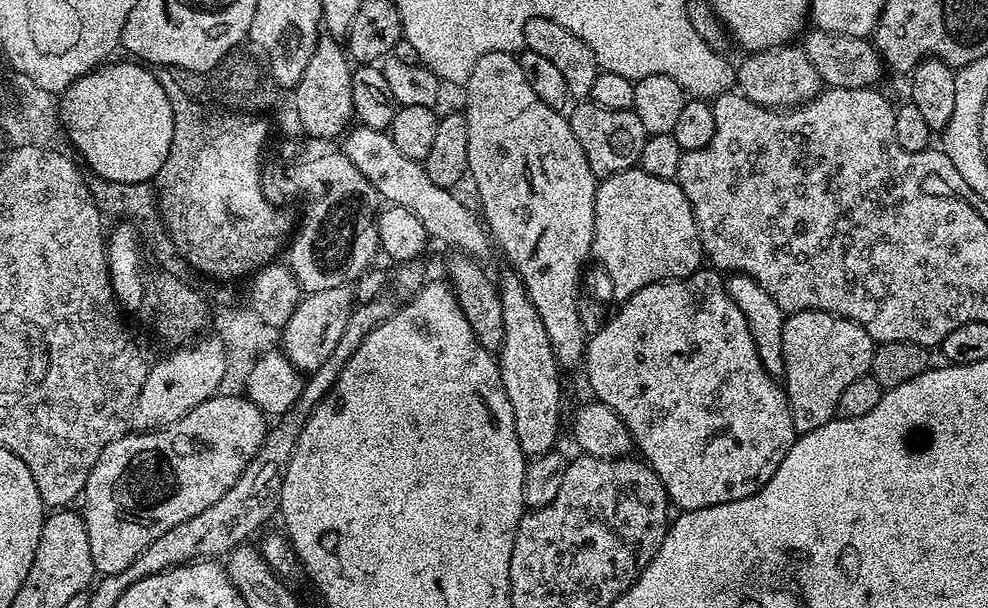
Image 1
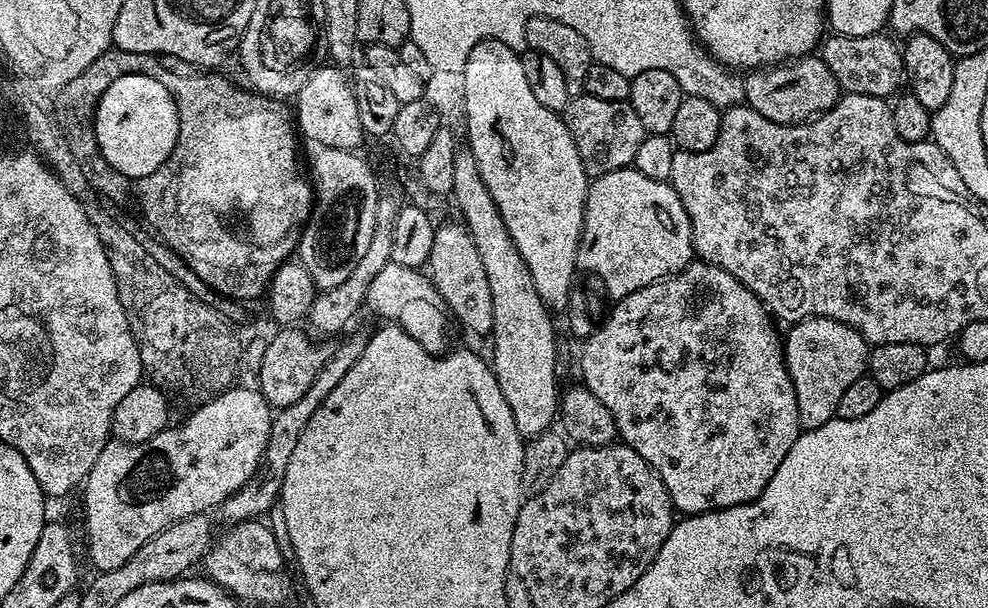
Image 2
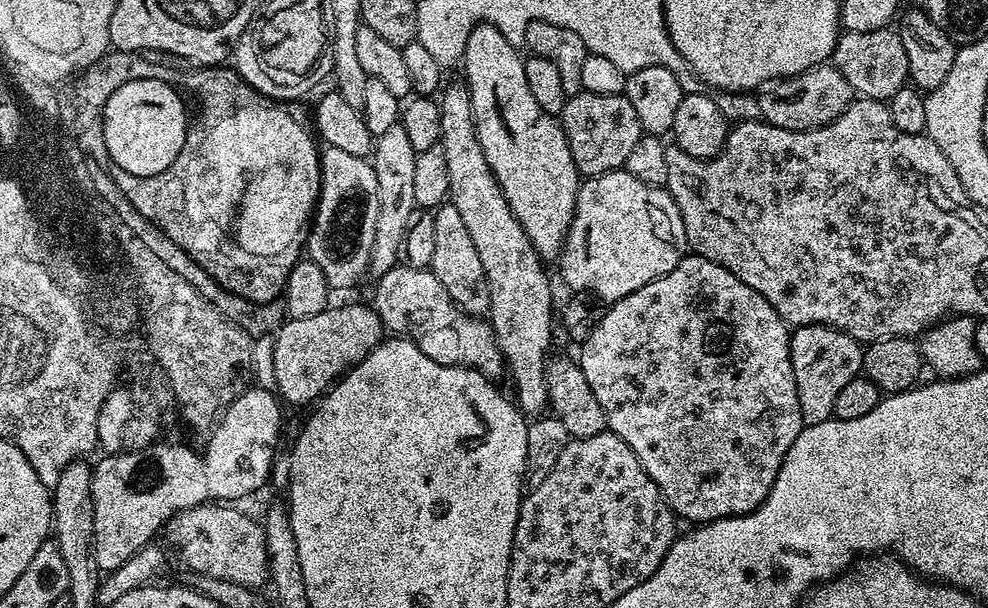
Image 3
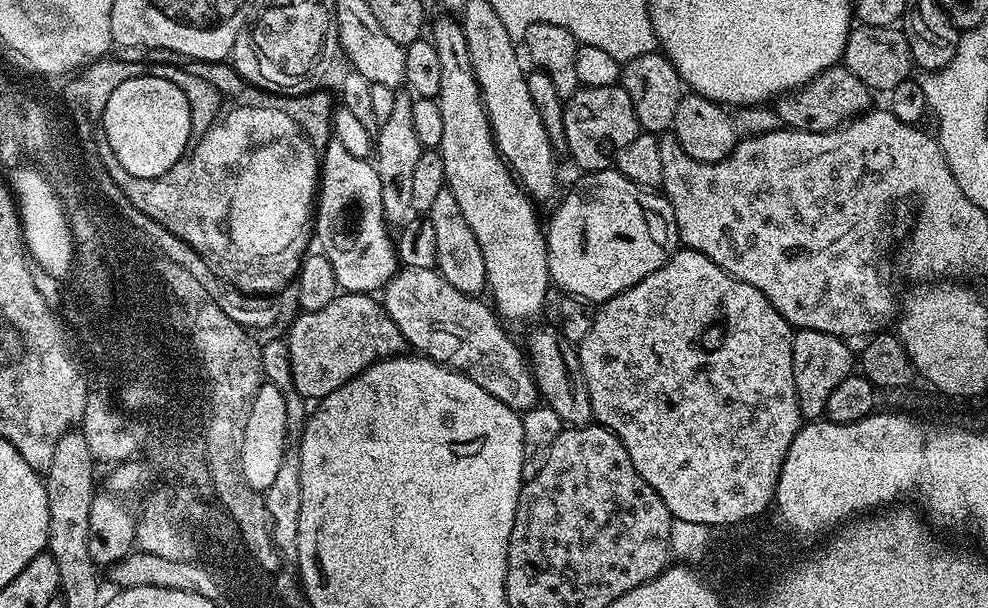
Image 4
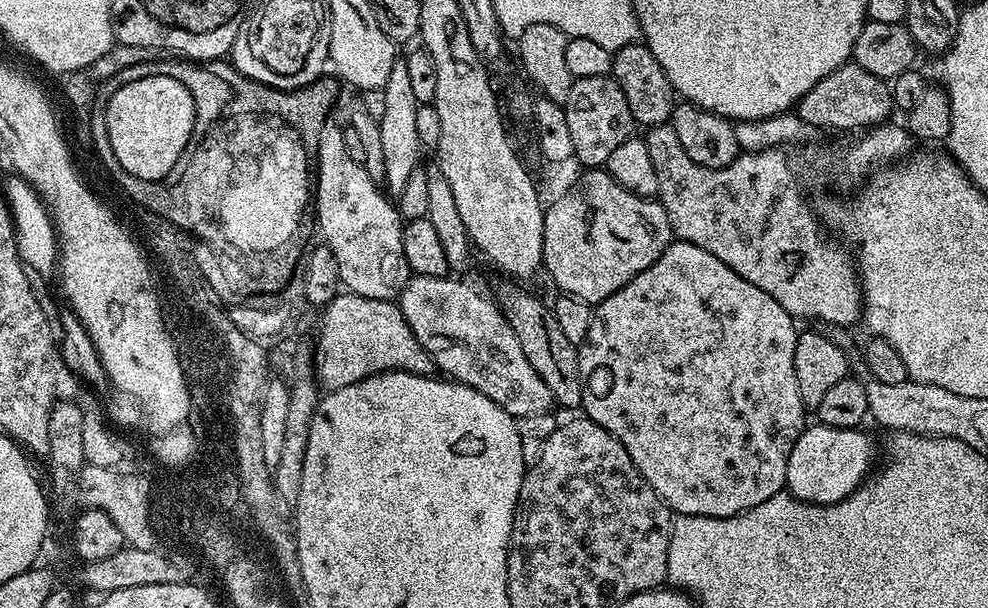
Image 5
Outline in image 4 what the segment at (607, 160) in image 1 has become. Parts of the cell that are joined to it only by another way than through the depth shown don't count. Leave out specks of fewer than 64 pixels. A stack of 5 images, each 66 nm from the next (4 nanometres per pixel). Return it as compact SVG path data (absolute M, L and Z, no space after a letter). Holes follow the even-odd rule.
M619 83L610 86L579 87L564 106L564 129L568 143L567 155L572 155L581 173L597 172L613 167L616 155L639 136L642 129L634 114L634 102Z

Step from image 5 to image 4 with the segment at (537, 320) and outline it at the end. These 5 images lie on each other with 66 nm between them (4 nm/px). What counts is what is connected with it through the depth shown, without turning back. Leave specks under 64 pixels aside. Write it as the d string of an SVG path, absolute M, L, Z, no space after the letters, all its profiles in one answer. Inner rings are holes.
M559 327L536 328L526 344L526 356L530 361L530 371L536 382L536 391L542 397L543 403L565 425L582 428L593 423L592 407L590 406L590 390L586 386L586 378L582 374L580 353L577 345L567 340Z

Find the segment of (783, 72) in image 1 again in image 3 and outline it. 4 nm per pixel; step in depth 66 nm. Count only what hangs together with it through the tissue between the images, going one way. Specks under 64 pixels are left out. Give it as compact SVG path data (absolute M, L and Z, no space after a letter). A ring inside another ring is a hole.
M825 62L816 64L797 76L788 76L784 80L774 80L764 85L758 99L760 119L765 124L773 124L782 130L805 132L832 124L852 105L854 91L835 65Z

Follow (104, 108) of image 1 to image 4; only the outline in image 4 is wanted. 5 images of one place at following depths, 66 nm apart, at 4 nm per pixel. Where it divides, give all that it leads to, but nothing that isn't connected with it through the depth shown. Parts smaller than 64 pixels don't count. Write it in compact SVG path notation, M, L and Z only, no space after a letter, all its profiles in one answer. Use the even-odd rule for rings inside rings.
M147 74L121 79L120 85L109 91L107 113L104 118L107 120L108 132L106 139L114 150L118 162L122 164L135 177L158 178L185 158L188 152L187 140L190 138L190 103L182 90L168 81L166 78L156 78Z

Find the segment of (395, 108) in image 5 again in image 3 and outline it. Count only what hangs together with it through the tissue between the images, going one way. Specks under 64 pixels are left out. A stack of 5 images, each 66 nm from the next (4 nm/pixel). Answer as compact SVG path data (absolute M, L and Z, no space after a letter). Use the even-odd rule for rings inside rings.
M401 124L390 126L386 134L375 137L370 163L374 178L378 178L378 222L374 226L374 246L370 252L367 275L372 278L385 276L400 264L400 247L406 234L410 214L417 212L414 198L414 162L417 152L410 144L410 137Z

